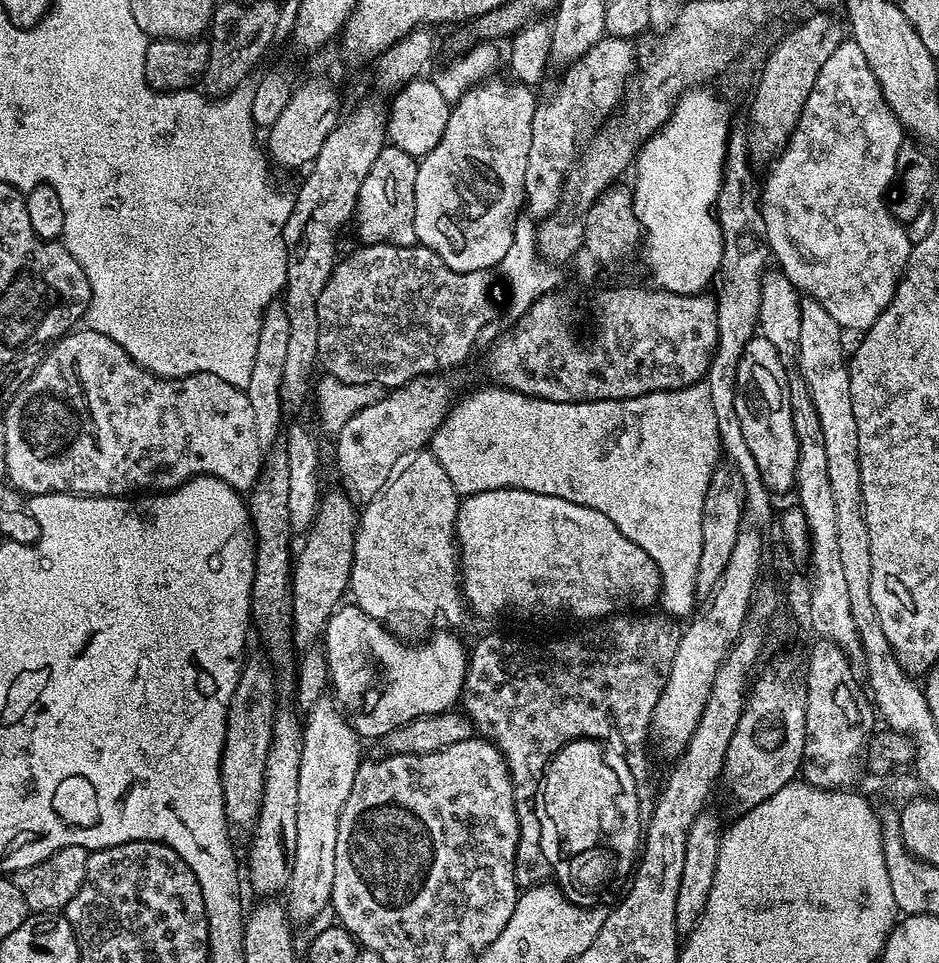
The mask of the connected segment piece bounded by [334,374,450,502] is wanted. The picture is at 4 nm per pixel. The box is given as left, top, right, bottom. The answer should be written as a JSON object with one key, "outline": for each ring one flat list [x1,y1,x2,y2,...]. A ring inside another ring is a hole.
{"outline":[[440,374,420,376,401,388,391,389,388,398,358,410,334,436,337,448,334,468,344,475,343,487,357,501,367,502,380,495,401,461,431,445,432,436,450,411,448,384,444,380,447,379]]}

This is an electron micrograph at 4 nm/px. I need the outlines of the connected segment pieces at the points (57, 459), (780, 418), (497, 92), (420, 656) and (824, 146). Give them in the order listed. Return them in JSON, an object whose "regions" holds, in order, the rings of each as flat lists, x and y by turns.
{"regions":[[[84,326,81,332,69,331,60,337,43,353,43,360,33,376,11,397,8,409,4,412,2,427,6,430,6,466,7,479,20,492,28,492,29,497,55,492,72,492,76,496,123,496,131,497,133,494,156,494,161,490,171,490,179,484,185,484,193,476,217,476,225,480,228,485,244,494,255,488,258,479,258,466,256,468,256,431,254,430,254,410,250,407,250,398,247,391,236,388,230,382,218,378,209,372,195,372,189,376,179,378,165,378,153,376,146,372,144,367,114,338,106,338,106,334,98,334,94,329]],[[756,335,747,343,746,350,739,360,737,391,735,394,735,410,741,423,742,434,746,444,754,455,755,464,759,468,760,476,765,487,774,494,788,493,795,487,797,474,798,440,794,433,793,418,790,415,789,384,785,374,785,366,778,358,778,352,764,336]],[[489,78,469,90,451,105,446,134,442,142,430,150,416,165,414,178,414,230,416,239,430,249,450,270,482,272,503,265,506,250,512,245,516,221,525,207,526,162,530,158,532,119,536,113,537,97,532,97,529,85]],[[341,606,337,608,335,614,328,619,328,624,324,628,324,654,328,657,328,679,330,681,331,691,334,693,334,699,341,709,346,713,346,719,349,724,355,728,357,734,362,738,368,736,380,736,387,738,389,734,396,728,401,728,403,724,408,724,412,720,416,720,420,716,429,716,430,714,438,714,439,712,447,712,457,707,458,701,461,699,464,690,464,675,468,673,469,653,466,651,466,644,459,640,456,636,444,632,441,636,436,636,432,640,432,644,420,644,417,648,407,648,398,637,392,632,387,632,385,625,378,620,372,620,370,617,361,614,359,611,351,610,347,612,347,607]],[[846,38,838,46,838,50,834,50,834,54,830,54,830,58,826,58,822,70,818,70,818,78,806,98,806,106,802,110,798,126,788,139,788,145,784,147,784,151,772,161,767,169,767,172,769,171,768,181,765,179,762,184,760,213,766,226,771,255,780,263,777,264,779,271,783,272,784,277,791,284,796,285,797,289,803,290,811,299,826,306,826,314,830,314,830,318,834,318,834,322,838,322,841,329,853,328,857,334,867,332,870,325,878,318,878,314,882,314,882,310,886,310,886,306,895,298,896,288,900,285,900,277,904,275,904,267,912,253,913,242,908,236,907,227,901,221,893,218,892,211,888,209,888,189,891,188,892,179,896,173,898,150,905,139,905,129,901,128,898,118,890,110,890,106,870,70,870,62,866,62,866,54,862,54,858,42]]]}

